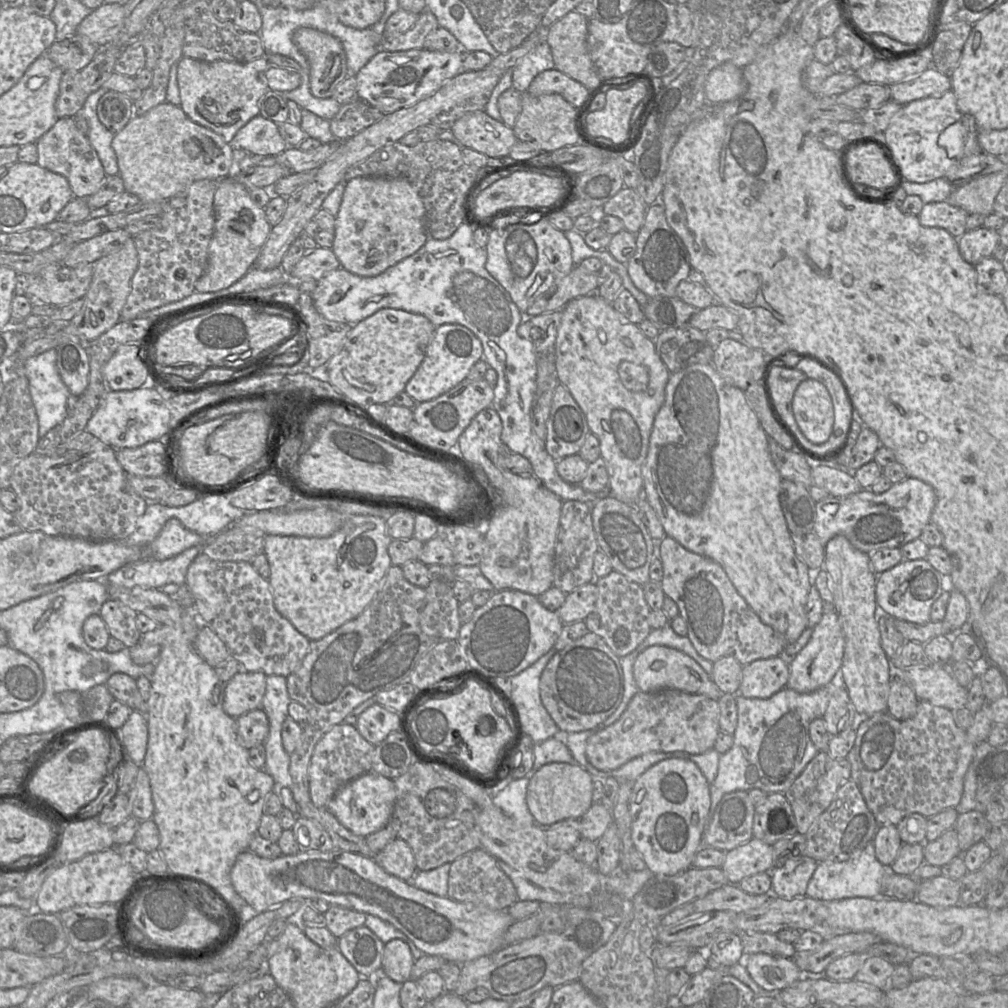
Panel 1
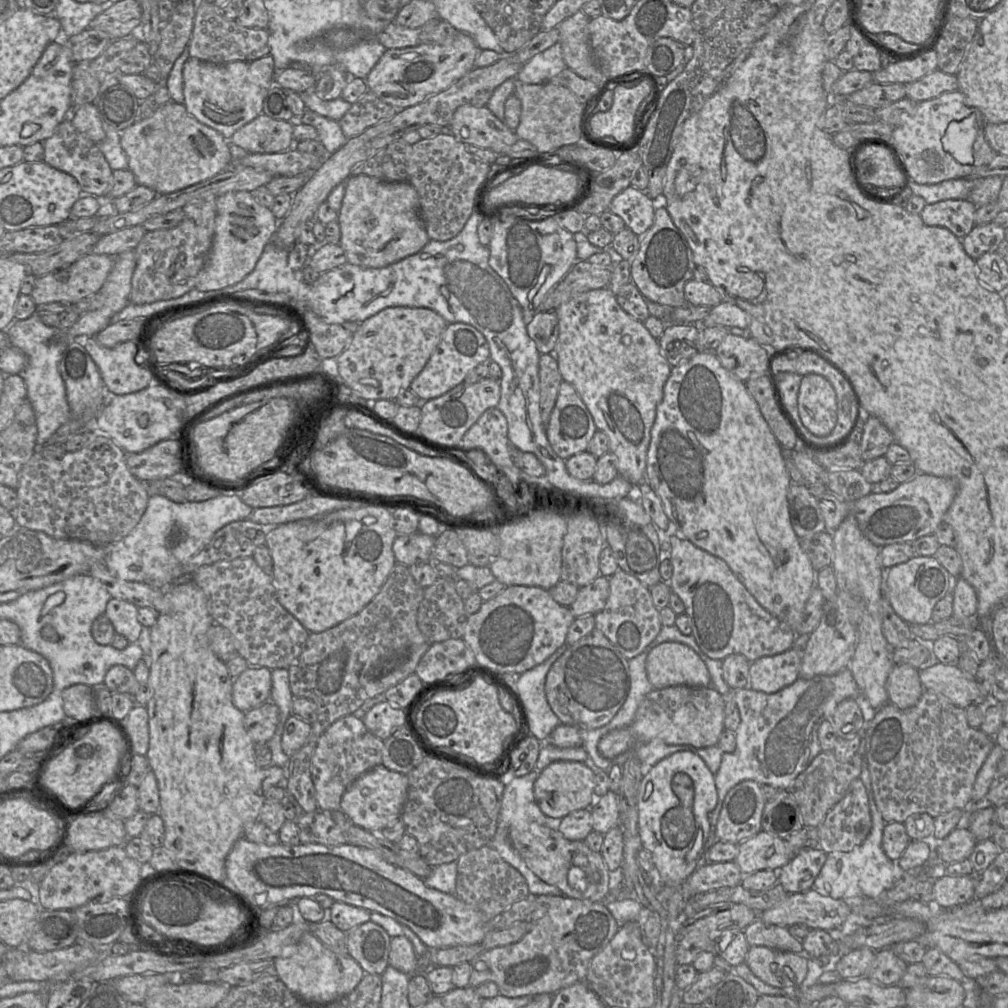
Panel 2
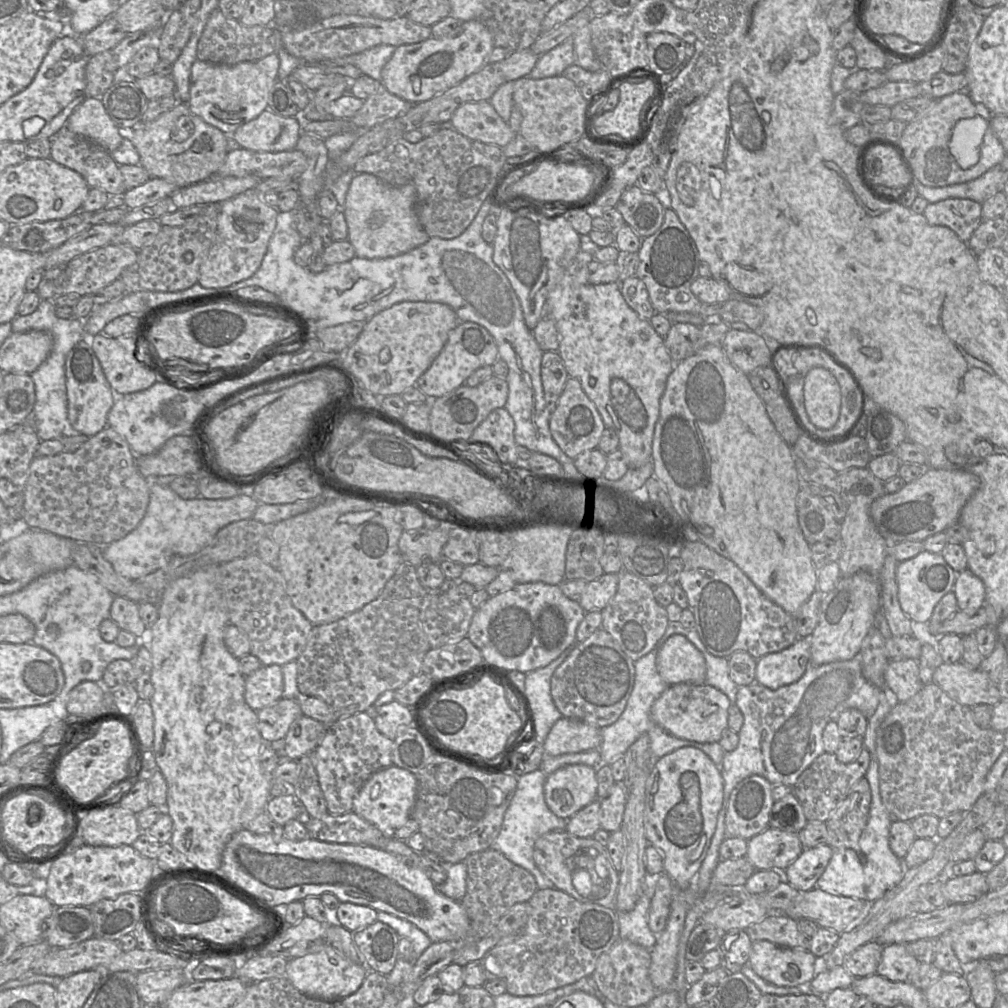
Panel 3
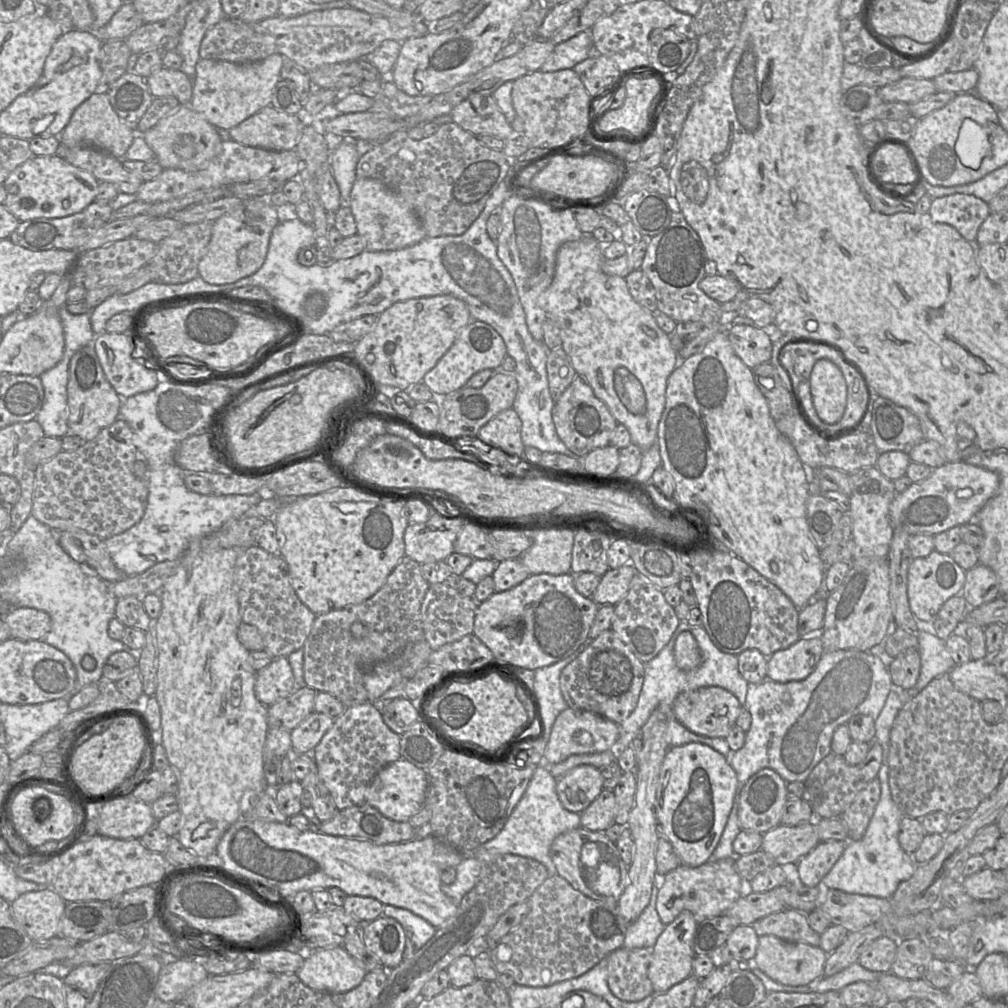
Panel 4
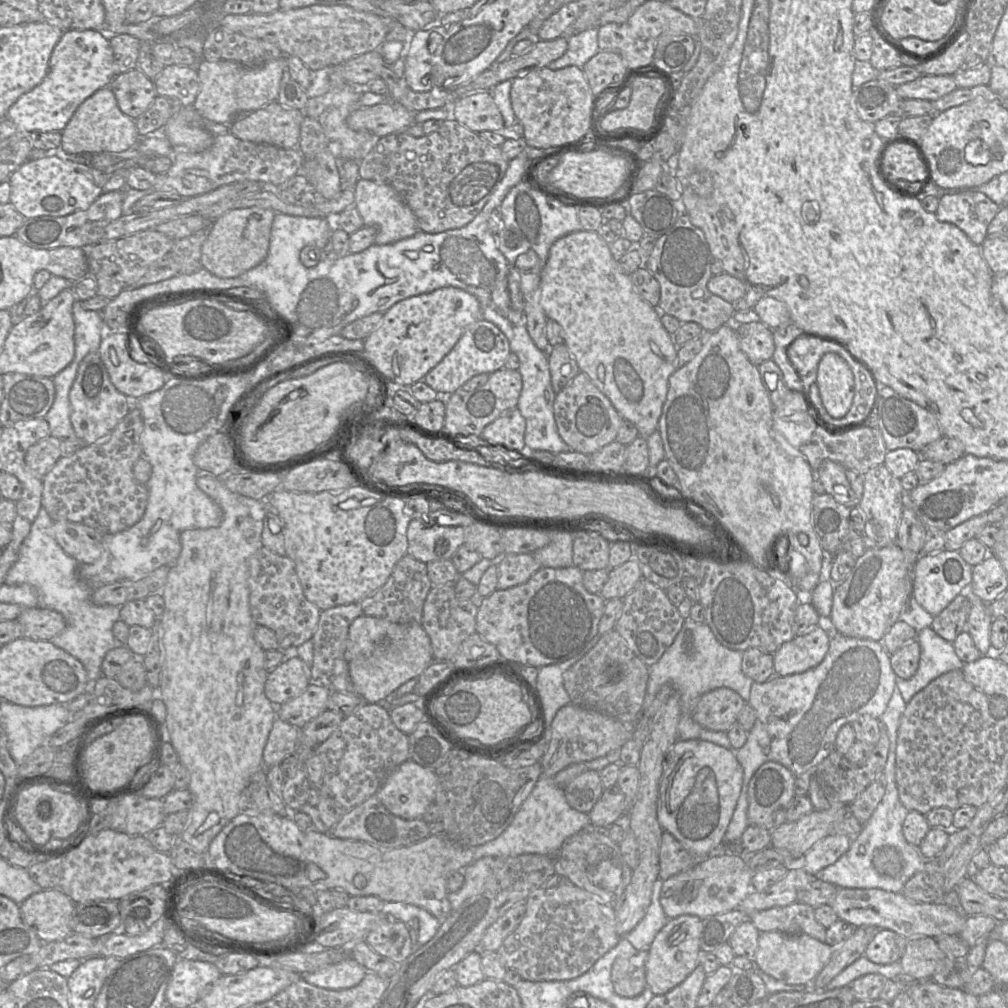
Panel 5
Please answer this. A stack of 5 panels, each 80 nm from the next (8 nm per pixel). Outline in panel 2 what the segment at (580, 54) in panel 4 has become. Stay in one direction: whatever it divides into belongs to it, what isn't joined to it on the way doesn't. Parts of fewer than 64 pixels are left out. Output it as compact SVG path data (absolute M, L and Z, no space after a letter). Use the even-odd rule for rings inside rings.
M557 42L527 61L516 78L526 84L542 84L548 82L566 67L562 47Z

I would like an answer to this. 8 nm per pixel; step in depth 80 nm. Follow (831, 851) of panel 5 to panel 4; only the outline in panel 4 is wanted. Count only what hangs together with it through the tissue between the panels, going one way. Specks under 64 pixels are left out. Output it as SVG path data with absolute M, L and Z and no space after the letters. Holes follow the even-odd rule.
M844 840L820 841L796 863L798 879L808 887L820 885L842 855L846 843Z

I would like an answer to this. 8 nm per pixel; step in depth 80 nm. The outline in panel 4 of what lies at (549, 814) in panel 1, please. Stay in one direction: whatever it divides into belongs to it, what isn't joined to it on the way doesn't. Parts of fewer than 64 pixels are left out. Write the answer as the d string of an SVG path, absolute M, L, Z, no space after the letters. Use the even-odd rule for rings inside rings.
M580 765L557 779L556 791L565 809L582 813L602 792L600 769Z

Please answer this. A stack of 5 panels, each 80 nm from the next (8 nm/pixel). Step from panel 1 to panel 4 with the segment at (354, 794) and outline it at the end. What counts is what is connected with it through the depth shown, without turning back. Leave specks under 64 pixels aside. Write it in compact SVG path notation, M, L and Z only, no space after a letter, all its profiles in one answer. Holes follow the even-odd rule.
M400 758L381 769L371 781L365 803L377 809L385 817L398 822L408 822L423 807L428 788L427 772Z

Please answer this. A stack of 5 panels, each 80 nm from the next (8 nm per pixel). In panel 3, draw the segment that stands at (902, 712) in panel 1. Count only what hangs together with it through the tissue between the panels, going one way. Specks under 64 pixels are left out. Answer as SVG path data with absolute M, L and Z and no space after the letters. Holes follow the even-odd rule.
M915 659L889 661L885 686L895 693L900 703L912 698L923 687L919 662Z

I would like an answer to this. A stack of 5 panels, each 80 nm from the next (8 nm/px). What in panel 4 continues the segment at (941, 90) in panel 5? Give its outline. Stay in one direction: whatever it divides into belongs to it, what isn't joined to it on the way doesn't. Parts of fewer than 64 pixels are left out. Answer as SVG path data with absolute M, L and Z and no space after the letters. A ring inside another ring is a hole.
M902 77L889 85L877 88L883 102L915 103L937 92L933 80Z

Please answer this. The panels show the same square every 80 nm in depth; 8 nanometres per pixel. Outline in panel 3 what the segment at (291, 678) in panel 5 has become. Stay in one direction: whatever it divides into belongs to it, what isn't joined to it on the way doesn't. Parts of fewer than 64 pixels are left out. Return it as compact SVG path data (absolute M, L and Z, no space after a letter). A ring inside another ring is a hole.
M261 666L245 677L246 703L255 711L263 709L283 698L284 680L282 666Z

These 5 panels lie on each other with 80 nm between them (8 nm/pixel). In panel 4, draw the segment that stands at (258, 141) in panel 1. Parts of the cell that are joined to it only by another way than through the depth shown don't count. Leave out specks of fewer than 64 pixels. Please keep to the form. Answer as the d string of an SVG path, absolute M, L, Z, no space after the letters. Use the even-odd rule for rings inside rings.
M270 105L262 108L228 131L232 140L245 146L275 151L293 150L298 143L302 130L303 121L300 118L302 115L283 113Z

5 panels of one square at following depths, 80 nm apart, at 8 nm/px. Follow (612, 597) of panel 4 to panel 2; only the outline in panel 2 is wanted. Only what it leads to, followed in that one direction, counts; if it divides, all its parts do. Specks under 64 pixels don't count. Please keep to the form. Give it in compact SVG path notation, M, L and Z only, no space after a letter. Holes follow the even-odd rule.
M603 575L579 588L575 601L569 606L573 616L577 618L600 612L606 604L609 592L609 577Z

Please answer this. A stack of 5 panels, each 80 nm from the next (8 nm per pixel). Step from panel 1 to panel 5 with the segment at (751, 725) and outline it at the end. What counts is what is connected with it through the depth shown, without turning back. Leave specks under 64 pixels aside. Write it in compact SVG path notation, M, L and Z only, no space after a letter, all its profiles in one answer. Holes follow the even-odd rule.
M832 632L829 650L815 668L789 676L773 676L764 683L754 682L747 704L755 710L756 722L748 732L746 743L735 750L735 756L743 769L742 788L748 788L752 776L767 762L782 764L797 778L809 775L835 751L836 737L843 725L864 715L879 719L896 687L897 676L891 667L890 656L882 641L853 638Z

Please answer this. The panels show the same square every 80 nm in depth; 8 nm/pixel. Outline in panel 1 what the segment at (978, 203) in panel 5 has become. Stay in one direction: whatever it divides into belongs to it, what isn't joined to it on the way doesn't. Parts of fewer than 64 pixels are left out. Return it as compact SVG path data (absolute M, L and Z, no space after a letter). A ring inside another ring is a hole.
M947 201L924 204L917 215L922 226L943 228L958 239L967 231L968 216L967 211Z

